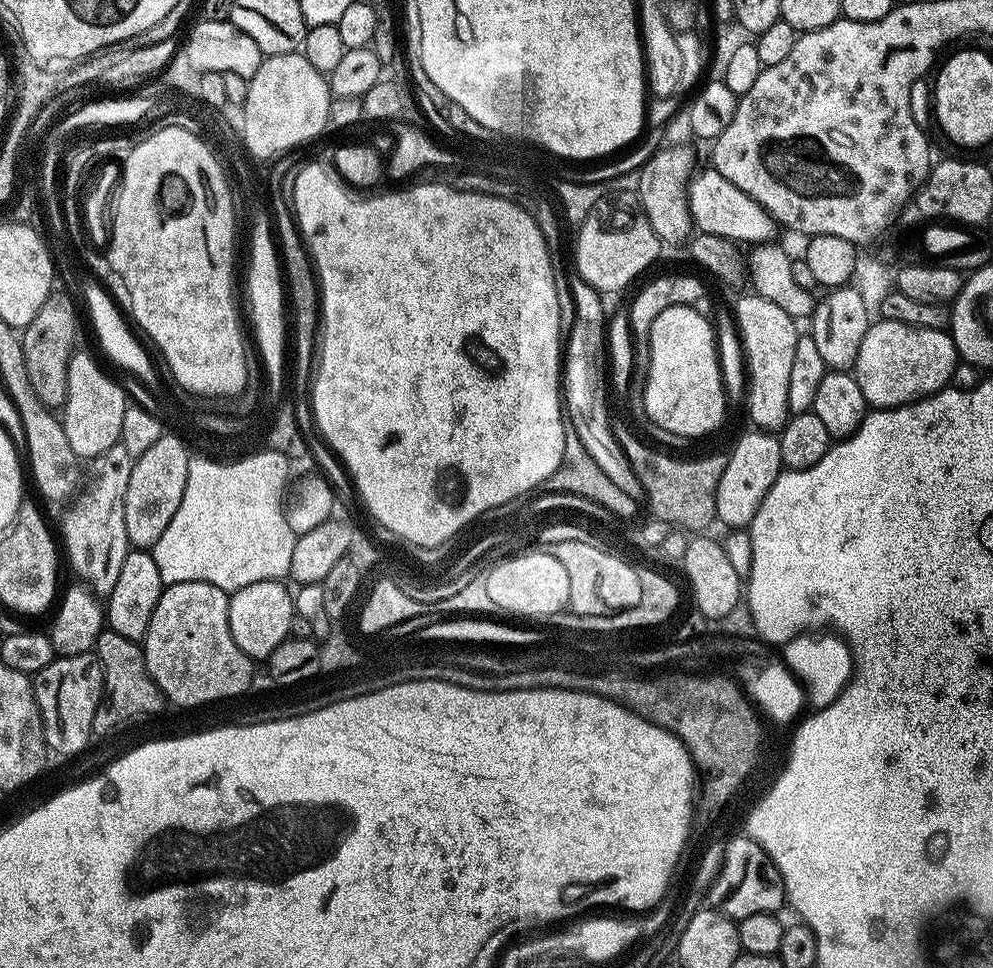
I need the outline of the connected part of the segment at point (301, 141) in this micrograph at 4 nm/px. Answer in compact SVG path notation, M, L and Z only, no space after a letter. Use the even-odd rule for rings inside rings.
M299 51L267 57L248 80L246 102L242 106L244 121L239 121L238 124L244 151L253 161L271 161L273 158L283 157L285 152L311 145L315 141L312 139L322 135L324 128L329 127L328 111L333 99L325 73L314 70L314 66L310 66L310 62L306 62L306 58Z

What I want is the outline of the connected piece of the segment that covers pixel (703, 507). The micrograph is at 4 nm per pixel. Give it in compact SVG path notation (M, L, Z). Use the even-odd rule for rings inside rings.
M615 406L609 409L608 428L629 460L633 472L638 476L638 480L644 488L645 497L647 501L650 500L651 515L655 519L670 522L675 527L688 532L704 532L713 525L708 520L708 516L716 520L716 507L712 505L712 501L714 501L712 488L718 490L716 476L722 478L729 466L727 453L714 454L698 460L682 460L654 450L640 436L632 440L636 432L628 436L633 425L630 420L627 420L625 414ZM628 440L632 440L632 444L628 444Z

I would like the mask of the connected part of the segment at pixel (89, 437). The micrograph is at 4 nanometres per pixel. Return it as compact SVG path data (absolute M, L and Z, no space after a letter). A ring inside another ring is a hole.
M80 350L73 351L68 360L67 392L62 403L62 423L73 457L100 456L103 452L110 451L116 444L116 438L122 434L122 418L126 407L125 389L111 375L109 376Z

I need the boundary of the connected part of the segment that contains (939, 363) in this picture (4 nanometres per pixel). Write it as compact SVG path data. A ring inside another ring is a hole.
M882 319L869 323L866 338L862 338L862 346L858 346L858 358L854 375L864 395L865 405L873 409L901 408L903 404L912 404L916 400L924 400L935 392L952 384L952 375L958 363L956 344L947 331L939 328L915 328L900 320Z

